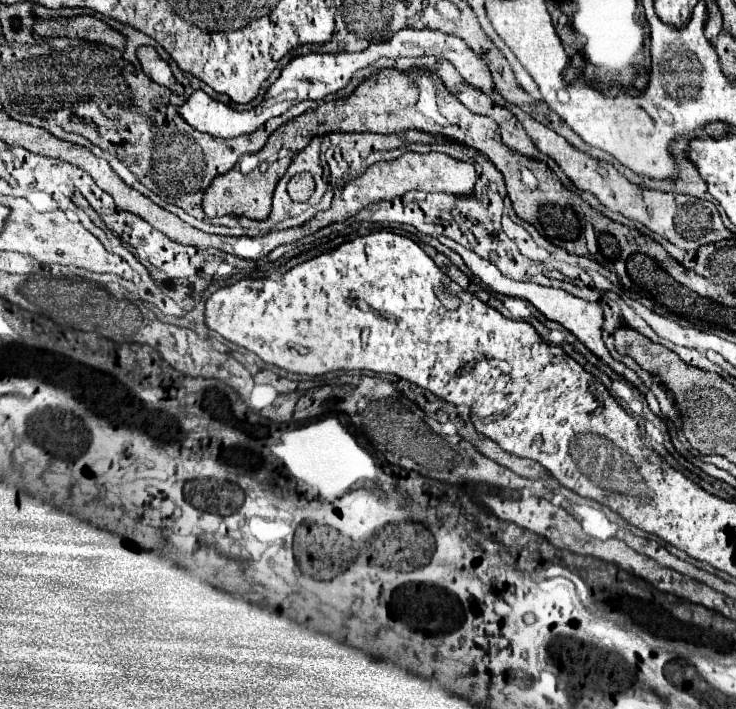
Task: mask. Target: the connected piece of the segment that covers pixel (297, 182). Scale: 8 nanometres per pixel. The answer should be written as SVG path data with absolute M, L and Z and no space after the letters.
M300 173L300 175L294 175L290 179L288 195L290 195L292 201L306 203L312 193L314 193L314 179L312 179L310 173Z

